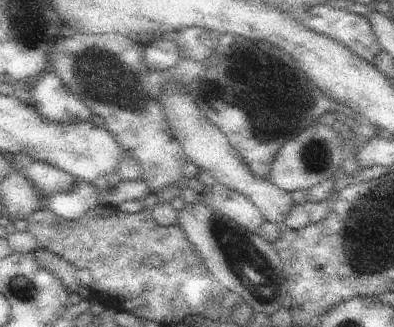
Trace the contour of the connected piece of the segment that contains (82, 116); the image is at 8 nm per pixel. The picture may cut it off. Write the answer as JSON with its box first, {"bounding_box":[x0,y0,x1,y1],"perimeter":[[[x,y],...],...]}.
{"bounding_box":[29,72,92,125],"perimeter":[[[52,72],[29,84],[34,102],[29,104],[42,118],[61,125],[89,121],[92,111]]]}

